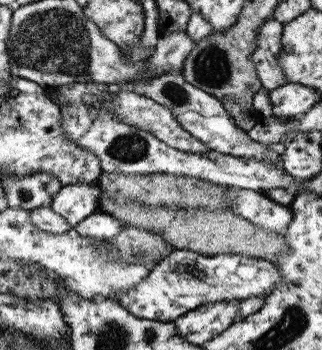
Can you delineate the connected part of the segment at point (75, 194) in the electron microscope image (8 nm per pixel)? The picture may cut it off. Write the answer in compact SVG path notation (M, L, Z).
M85 183L67 185L55 195L50 209L61 215L71 229L75 229L83 219L100 211L98 207L100 193L101 190L96 185L85 185Z

